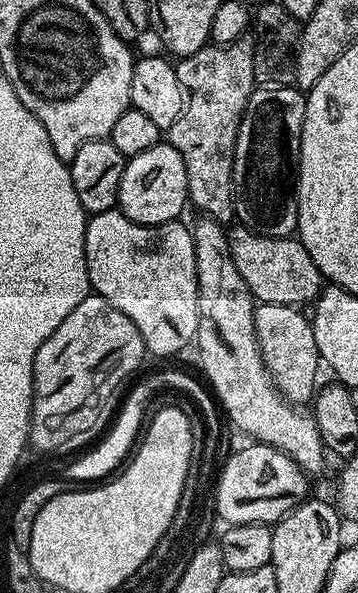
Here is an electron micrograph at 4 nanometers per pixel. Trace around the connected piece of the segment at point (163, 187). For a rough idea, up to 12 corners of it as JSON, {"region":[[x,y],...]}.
{"region":[[159,143],[125,162],[117,205],[140,225],[176,221],[187,167]]}

